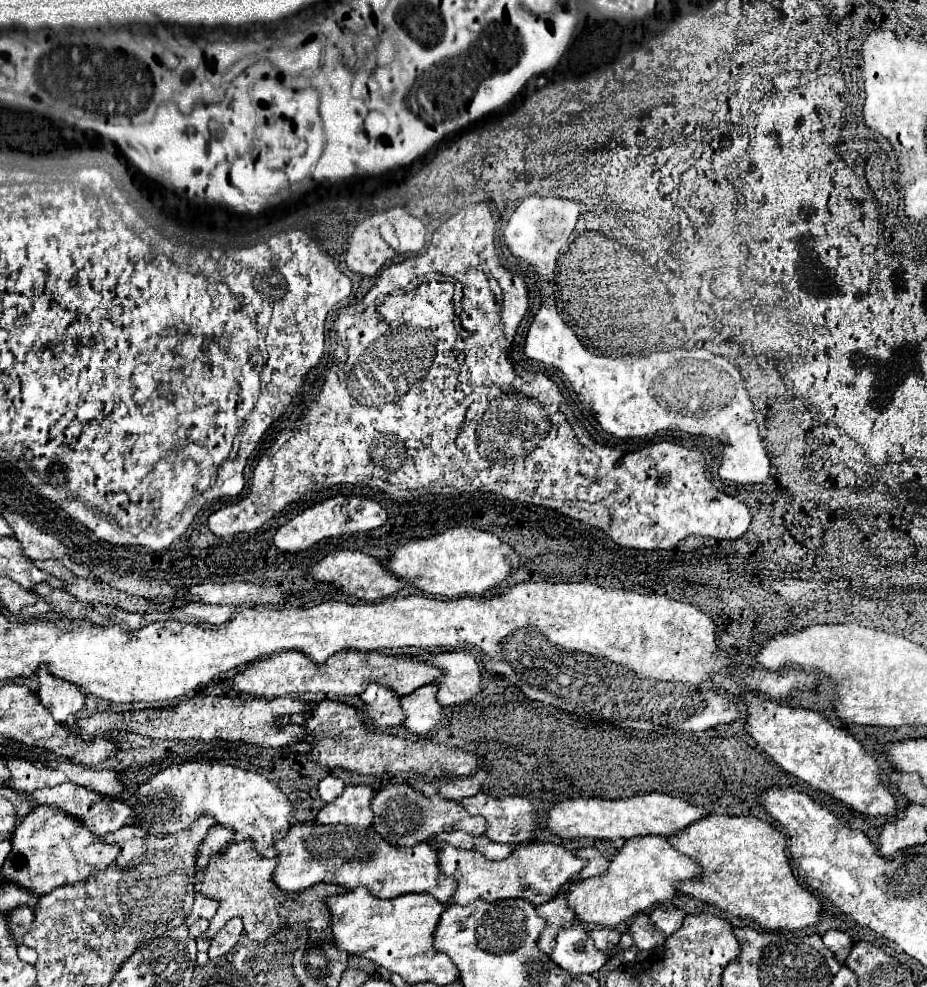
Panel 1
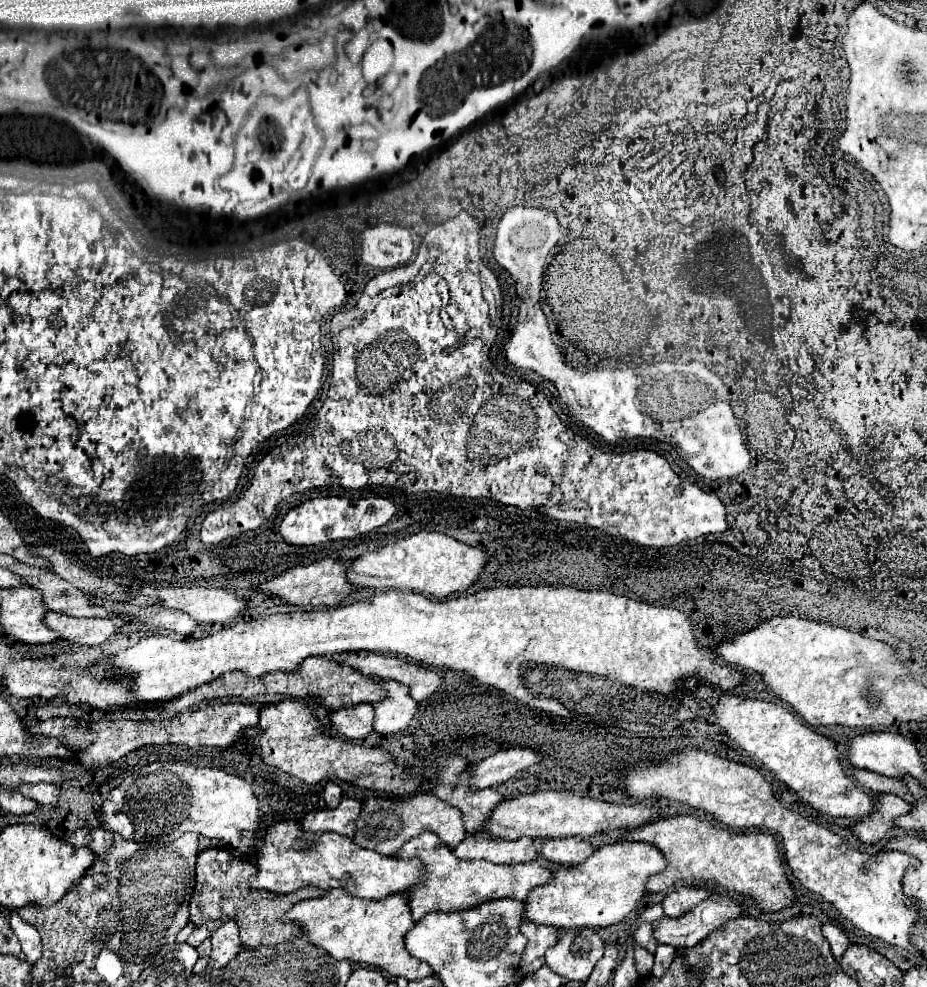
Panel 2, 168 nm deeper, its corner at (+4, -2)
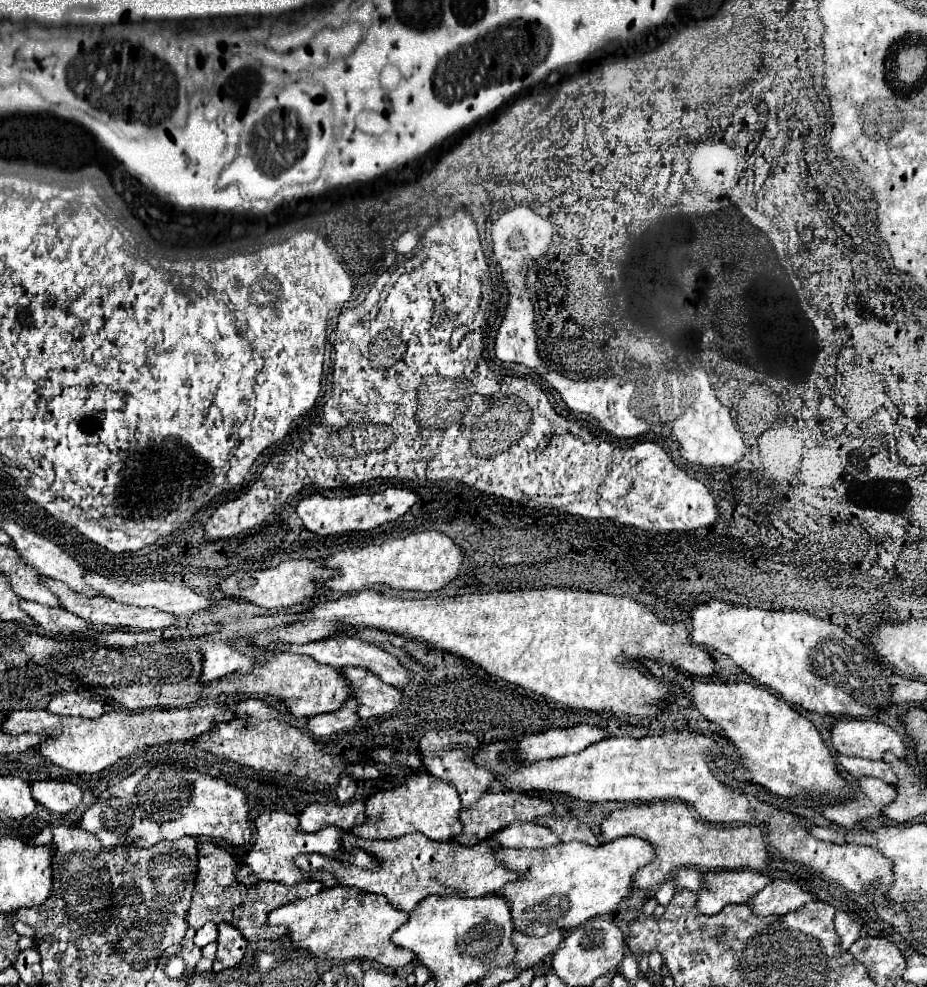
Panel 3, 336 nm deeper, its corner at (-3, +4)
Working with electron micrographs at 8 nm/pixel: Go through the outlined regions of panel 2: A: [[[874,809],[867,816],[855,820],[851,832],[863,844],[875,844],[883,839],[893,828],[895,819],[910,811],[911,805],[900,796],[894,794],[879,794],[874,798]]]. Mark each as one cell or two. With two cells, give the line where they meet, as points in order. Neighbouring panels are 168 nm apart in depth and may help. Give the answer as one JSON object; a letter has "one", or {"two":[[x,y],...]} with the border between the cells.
{"A":"one"}

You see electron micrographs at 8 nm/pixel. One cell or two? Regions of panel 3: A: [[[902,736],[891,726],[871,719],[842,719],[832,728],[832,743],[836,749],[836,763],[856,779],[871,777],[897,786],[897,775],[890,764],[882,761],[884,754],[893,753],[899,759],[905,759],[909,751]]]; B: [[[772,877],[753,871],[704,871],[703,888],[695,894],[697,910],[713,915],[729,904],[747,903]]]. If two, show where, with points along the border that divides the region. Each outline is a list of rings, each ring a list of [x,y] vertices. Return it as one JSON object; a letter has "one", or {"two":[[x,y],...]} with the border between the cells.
{"A":{"two":[[836,754],[860,756],[881,761]]},"B":"one"}

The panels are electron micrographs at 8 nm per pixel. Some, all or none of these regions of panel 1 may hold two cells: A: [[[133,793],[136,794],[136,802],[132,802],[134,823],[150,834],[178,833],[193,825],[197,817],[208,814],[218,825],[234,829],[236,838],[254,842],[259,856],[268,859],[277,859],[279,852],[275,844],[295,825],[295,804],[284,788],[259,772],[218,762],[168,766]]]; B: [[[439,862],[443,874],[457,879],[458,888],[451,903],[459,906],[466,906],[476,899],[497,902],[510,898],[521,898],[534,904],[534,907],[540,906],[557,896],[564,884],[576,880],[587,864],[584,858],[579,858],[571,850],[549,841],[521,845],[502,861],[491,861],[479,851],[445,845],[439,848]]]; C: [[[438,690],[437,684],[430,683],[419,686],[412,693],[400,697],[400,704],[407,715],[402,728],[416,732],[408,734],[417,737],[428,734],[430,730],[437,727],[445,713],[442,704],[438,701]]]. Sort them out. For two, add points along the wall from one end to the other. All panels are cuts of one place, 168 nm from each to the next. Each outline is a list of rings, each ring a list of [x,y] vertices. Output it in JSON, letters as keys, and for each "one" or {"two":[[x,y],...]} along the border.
{"A":"one","B":"one","C":"one"}

